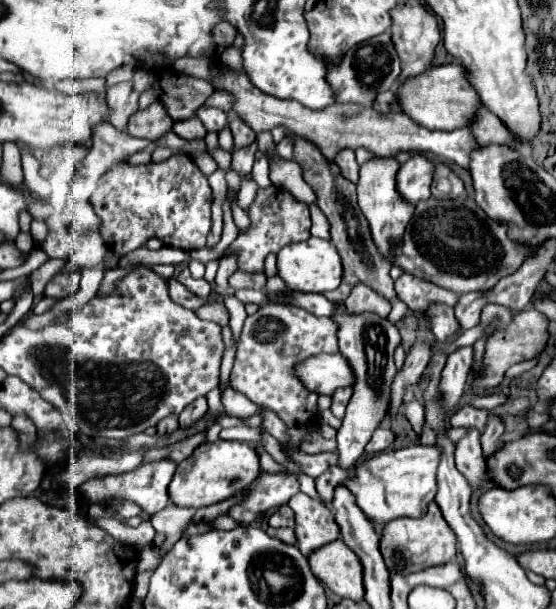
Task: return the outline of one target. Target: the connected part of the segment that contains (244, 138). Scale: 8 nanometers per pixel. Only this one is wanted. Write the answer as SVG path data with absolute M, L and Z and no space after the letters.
M241 118L229 120L229 128L231 128L233 138L235 138L235 148L243 148L243 146L247 146L247 144L251 144L255 140L253 130Z

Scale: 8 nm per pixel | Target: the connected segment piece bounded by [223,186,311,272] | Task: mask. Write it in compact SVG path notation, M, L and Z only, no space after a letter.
M277 186L259 188L253 204L247 208L251 226L247 230L241 230L239 236L231 246L227 246L223 256L233 254L237 258L237 266L243 272L261 272L263 262L267 254L277 254L283 246L299 240L309 240L309 206L303 202L297 202L287 190L277 190Z

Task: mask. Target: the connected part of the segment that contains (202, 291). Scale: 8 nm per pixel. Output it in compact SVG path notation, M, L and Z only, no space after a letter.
M187 268L179 274L179 278L177 278L177 280L179 280L179 282L181 282L189 292L193 292L195 296L209 298L209 294L211 294L211 284L209 284L207 280L193 280Z

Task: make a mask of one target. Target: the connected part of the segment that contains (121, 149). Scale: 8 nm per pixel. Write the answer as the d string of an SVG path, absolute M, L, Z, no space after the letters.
M105 122L93 130L93 144L89 154L83 158L83 166L91 172L105 174L113 164L127 162L129 156L145 150L151 140L135 138L127 130L121 132L113 124Z

